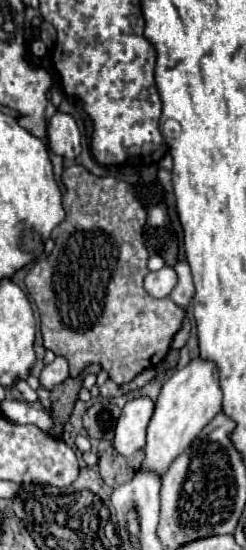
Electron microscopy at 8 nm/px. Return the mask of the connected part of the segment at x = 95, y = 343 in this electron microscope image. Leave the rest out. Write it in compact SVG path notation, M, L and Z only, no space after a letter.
M83 165L67 167L63 171L63 183L67 187L63 195L67 219L53 229L51 237L55 249L47 259L37 261L29 269L25 287L41 315L45 349L67 357L73 377L77 377L83 367L101 363L103 369L109 371L109 377L117 385L123 385L139 371L157 365L167 355L171 341L183 323L185 309L173 303L173 299L155 299L143 289L143 279L149 273L149 253L143 241L145 209L135 199L135 187L117 177L97 177Z

